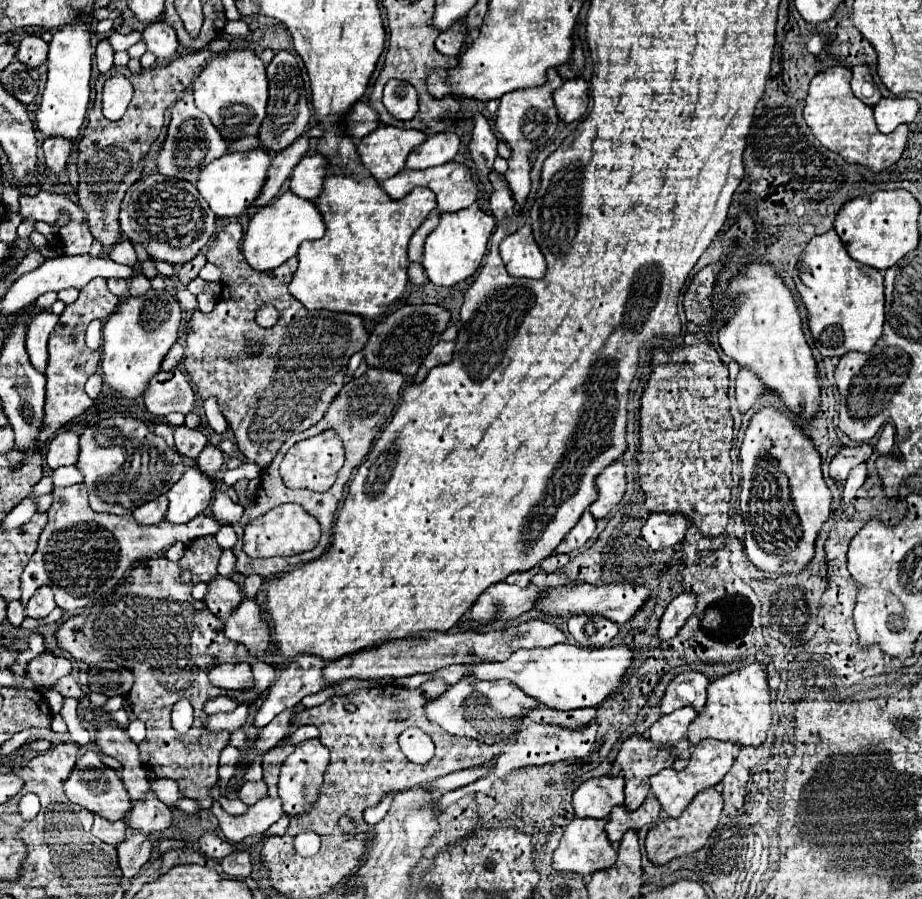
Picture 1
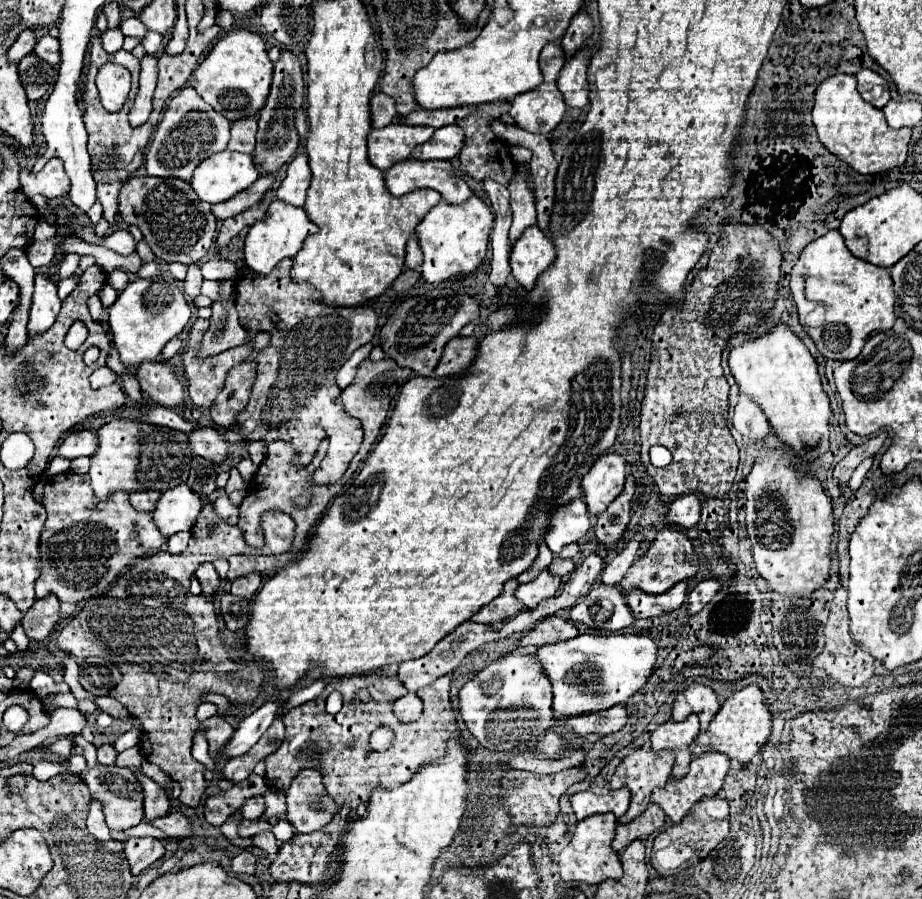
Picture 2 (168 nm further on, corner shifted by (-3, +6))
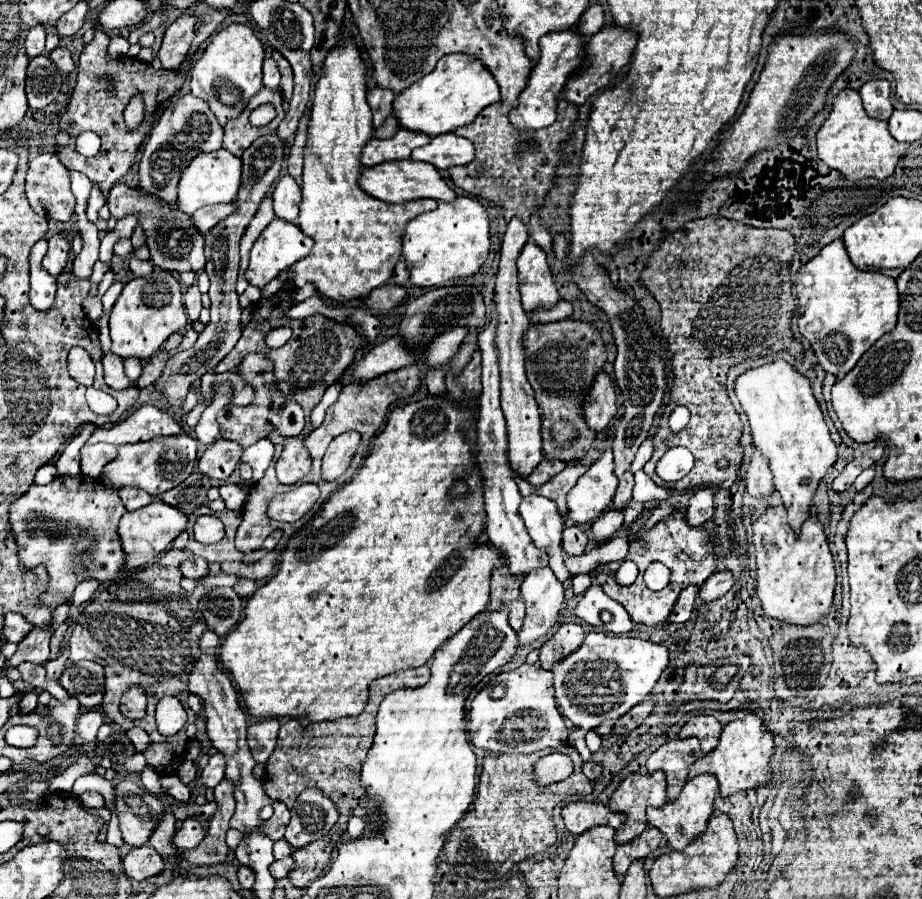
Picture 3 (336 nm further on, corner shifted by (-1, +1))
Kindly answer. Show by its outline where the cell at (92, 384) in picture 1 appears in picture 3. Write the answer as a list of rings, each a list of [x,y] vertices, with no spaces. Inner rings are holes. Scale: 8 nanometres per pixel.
[[[110,352],[103,356],[104,380],[112,389],[126,389],[130,387],[128,377],[124,375],[123,360]]]

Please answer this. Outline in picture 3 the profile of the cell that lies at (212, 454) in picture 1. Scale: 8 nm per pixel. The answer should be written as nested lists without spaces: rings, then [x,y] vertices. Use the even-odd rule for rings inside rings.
[[[192,473],[176,489],[170,489],[164,495],[160,495],[160,499],[164,503],[170,503],[170,505],[182,509],[186,515],[190,515],[196,507],[200,507],[208,501],[206,493],[210,487],[212,487],[210,477],[204,477],[204,473]]]

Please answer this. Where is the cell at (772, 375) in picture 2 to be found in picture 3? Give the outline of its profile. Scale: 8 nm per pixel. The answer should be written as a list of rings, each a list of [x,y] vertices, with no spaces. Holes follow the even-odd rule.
[[[776,359],[772,363],[744,371],[736,379],[734,391],[736,391],[736,397],[742,405],[742,411],[748,415],[754,445],[770,461],[770,471],[774,475],[774,487],[782,495],[782,503],[788,509],[788,523],[792,525],[792,529],[800,531],[800,525],[810,515],[812,495],[814,495],[820,479],[826,475],[828,467],[834,465],[834,461],[836,461],[836,445],[830,437],[830,431],[828,431],[828,425],[826,425],[824,415],[820,411],[820,405],[812,395],[812,385],[810,385],[808,377],[804,377],[794,365],[786,363],[784,359]]]

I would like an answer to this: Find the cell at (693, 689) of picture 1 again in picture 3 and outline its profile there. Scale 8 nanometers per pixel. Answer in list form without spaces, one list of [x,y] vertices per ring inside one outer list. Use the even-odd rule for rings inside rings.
[[[692,713],[690,721],[686,721],[678,733],[678,737],[698,737],[702,743],[702,753],[708,753],[716,747],[720,737],[722,725],[712,717],[704,713]]]

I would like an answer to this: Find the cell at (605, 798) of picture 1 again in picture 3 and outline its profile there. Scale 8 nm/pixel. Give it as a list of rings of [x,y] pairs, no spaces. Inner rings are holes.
[[[574,801],[562,807],[564,825],[572,835],[580,835],[590,827],[596,825],[608,825],[618,829],[624,823],[622,813],[612,813],[610,807],[604,803],[586,803],[586,801]]]

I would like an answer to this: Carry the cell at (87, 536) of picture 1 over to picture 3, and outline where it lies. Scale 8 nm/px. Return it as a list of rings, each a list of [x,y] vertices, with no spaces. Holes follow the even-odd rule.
[[[76,475],[76,477],[57,476],[54,481],[50,481],[48,485],[32,485],[24,497],[16,499],[10,507],[10,523],[16,535],[16,543],[20,547],[20,563],[26,569],[32,569],[40,564],[46,565],[48,577],[50,577],[50,585],[44,591],[44,597],[40,601],[40,605],[48,607],[48,609],[56,609],[62,603],[68,603],[74,589],[88,579],[96,579],[100,585],[114,581],[118,577],[118,573],[124,569],[124,561],[126,561],[126,553],[122,551],[122,541],[118,535],[118,523],[120,517],[126,513],[124,503],[120,501],[118,489],[104,485],[98,479],[92,477],[84,477],[84,475]],[[38,513],[38,519],[42,523],[42,529],[48,529],[48,525],[68,525],[70,529],[88,529],[88,537],[84,537],[84,533],[72,533],[72,537],[60,537],[60,541],[52,541],[52,537],[48,537],[48,533],[44,533],[42,529],[32,531],[30,529],[30,519],[32,515]]]

